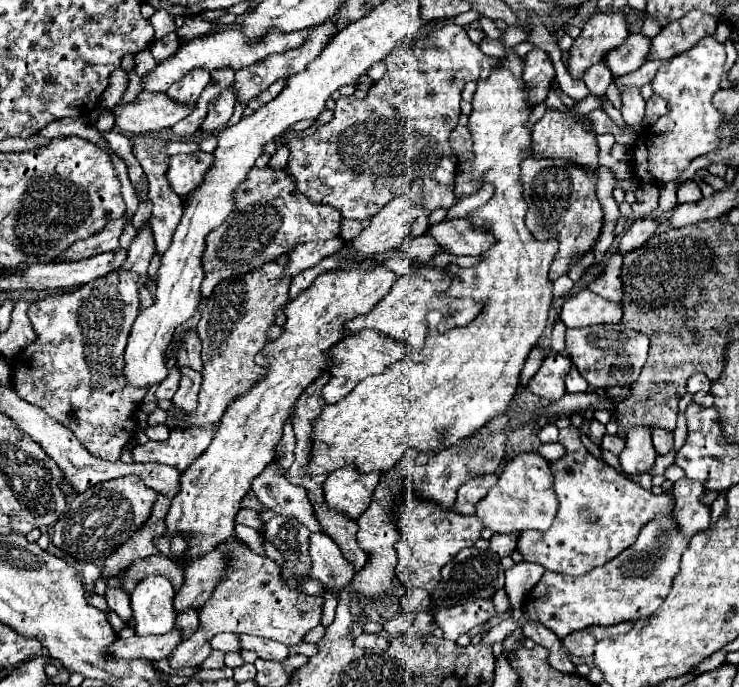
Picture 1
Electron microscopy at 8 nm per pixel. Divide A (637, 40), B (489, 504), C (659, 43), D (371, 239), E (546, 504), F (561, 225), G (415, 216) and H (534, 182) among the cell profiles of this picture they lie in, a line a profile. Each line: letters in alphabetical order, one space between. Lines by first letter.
A
B E
C
D G
F H

